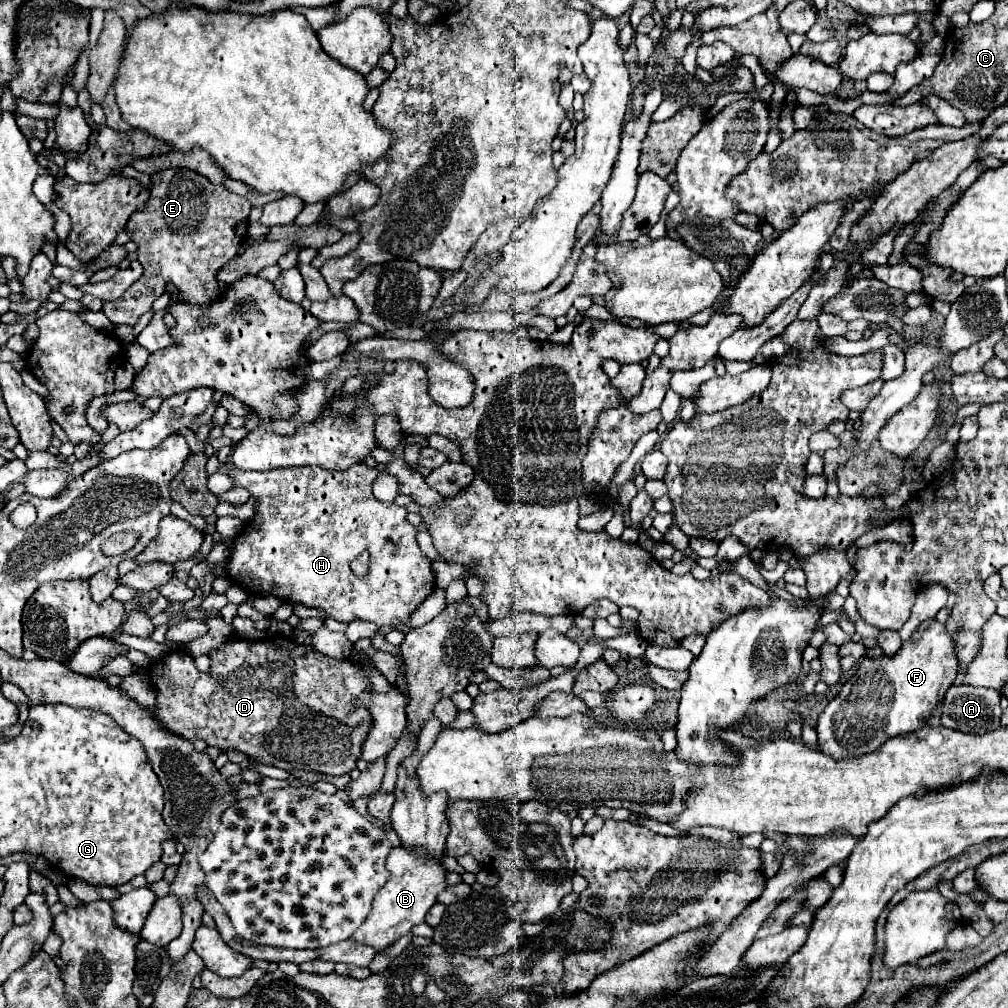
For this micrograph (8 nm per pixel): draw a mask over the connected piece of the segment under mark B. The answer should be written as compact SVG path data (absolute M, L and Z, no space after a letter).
M397 846L389 852L387 868L391 876L373 900L373 912L367 916L365 924L361 924L361 928L357 928L357 932L351 936L351 940L373 946L377 952L391 946L397 938L409 934L415 924L421 924L425 920L425 914L437 902L439 892L447 888L449 874L441 860L419 856L413 848L407 846Z

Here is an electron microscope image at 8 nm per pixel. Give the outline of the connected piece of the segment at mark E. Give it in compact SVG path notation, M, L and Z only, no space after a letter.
M183 168L161 170L151 176L151 182L153 182L153 190L149 202L145 204L143 210L137 210L127 224L127 230L133 234L131 240L139 244L137 254L143 266L143 278L135 282L119 300L103 304L103 314L113 324L135 326L139 316L151 310L151 304L163 294L167 282L171 282L175 288L179 288L185 294L185 304L189 306L203 306L203 304L217 302L223 294L223 288L217 284L215 272L221 268L221 264L229 262L237 254L237 248L247 236L251 202L245 196L237 196L229 192L225 186L213 186L205 176Z

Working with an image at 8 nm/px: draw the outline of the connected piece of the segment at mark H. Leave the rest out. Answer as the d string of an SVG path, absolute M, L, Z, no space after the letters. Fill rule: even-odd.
M363 462L359 464L353 464L351 468L347 470L341 470L341 472L329 472L329 470L323 470L323 468L309 468L309 466L303 466L303 468L279 468L279 470L267 470L267 472L243 472L243 470L229 470L229 476L235 480L235 486L243 486L251 492L253 498L257 498L257 516L245 524L243 528L243 534L239 534L235 538L235 546L233 546L233 552L229 556L229 562L227 562L227 572L229 576L245 588L245 592L251 592L253 596L277 596L279 600L283 602L289 602L289 604L305 604L305 606L311 606L311 608L321 608L325 610L331 618L339 620L339 622L353 622L353 620L365 620L365 622L373 622L373 624L379 624L379 626L395 626L395 624L403 624L411 618L411 614L419 608L419 604L435 590L435 580L433 580L433 572L429 568L429 560L421 554L419 546L417 546L417 540L415 540L415 534L417 530L407 524L405 520L405 514L407 510L405 508L399 508L397 504L393 502L379 502L373 492L371 492L371 484L375 482L377 478L377 470L375 468L369 468L365 466ZM367 550L369 556L371 556L371 564L369 564L369 574L365 578L359 578L351 572L351 562L363 552Z

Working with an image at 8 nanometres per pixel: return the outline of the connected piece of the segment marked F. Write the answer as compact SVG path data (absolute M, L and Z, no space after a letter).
M935 618L923 622L915 634L903 642L897 654L865 656L857 672L847 678L841 692L819 716L817 736L821 752L835 760L857 758L877 750L889 738L919 730L933 714L939 700L943 700L957 670L955 642Z

